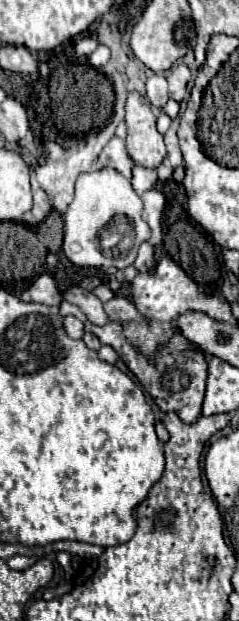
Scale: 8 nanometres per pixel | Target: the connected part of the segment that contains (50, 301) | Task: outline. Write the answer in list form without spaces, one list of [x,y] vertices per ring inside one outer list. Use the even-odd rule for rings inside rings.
[[[42,274],[30,284],[26,292],[22,292],[20,300],[40,302],[40,304],[46,304],[46,306],[60,306],[62,294],[58,292],[54,278],[50,274]]]

